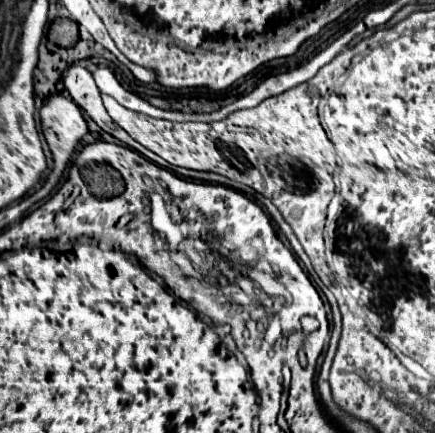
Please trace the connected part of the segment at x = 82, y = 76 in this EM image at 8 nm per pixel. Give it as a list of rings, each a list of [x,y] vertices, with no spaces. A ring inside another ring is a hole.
[[[72,67],[68,71],[68,75],[64,77],[64,85],[68,89],[68,93],[72,95],[72,99],[76,101],[76,105],[86,111],[102,131],[110,133],[112,137],[120,139],[122,143],[130,141],[132,143],[132,137],[128,133],[124,133],[106,113],[106,107],[102,103],[102,97],[100,97],[100,91],[96,87],[96,81],[92,77],[92,73],[86,69],[86,67]]]

